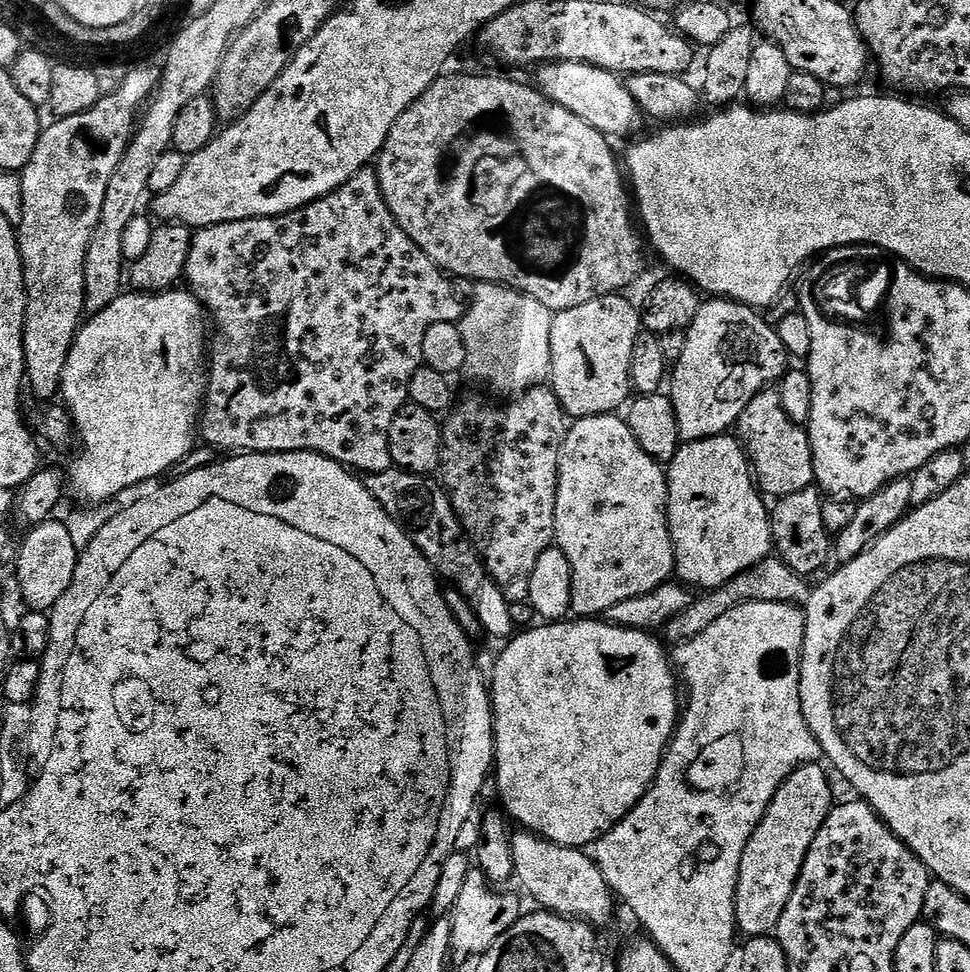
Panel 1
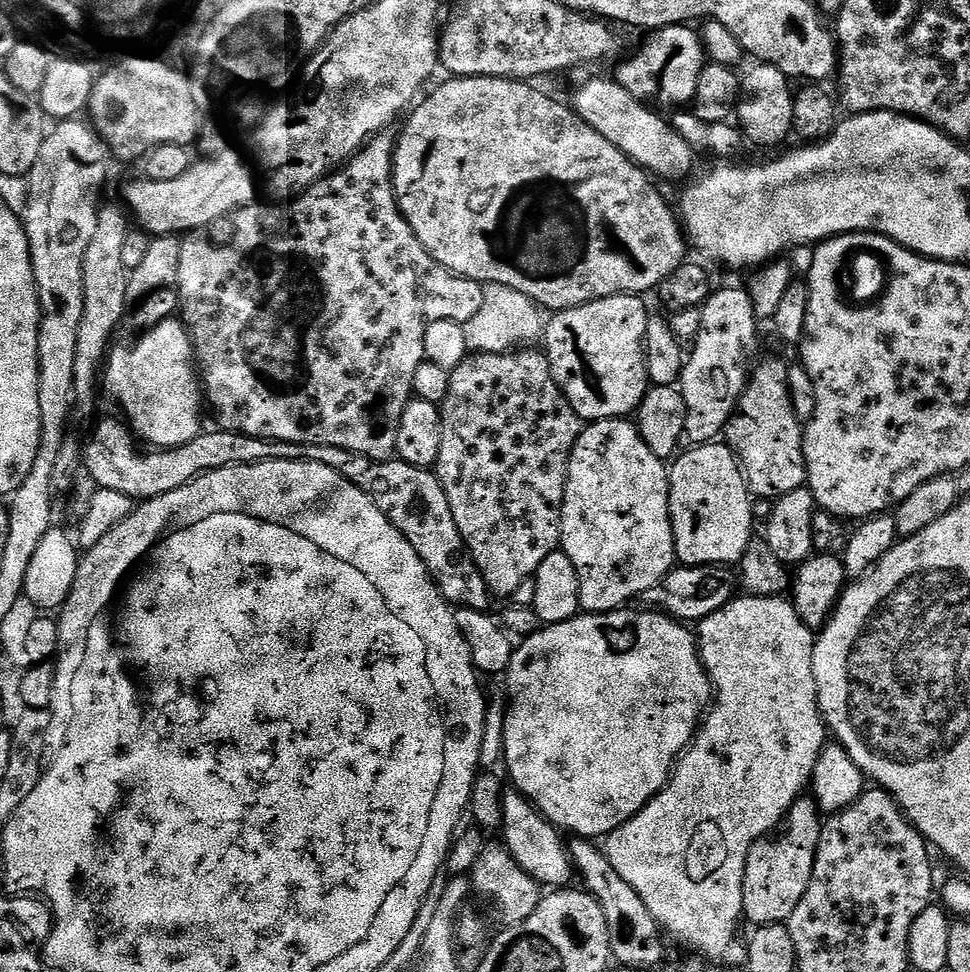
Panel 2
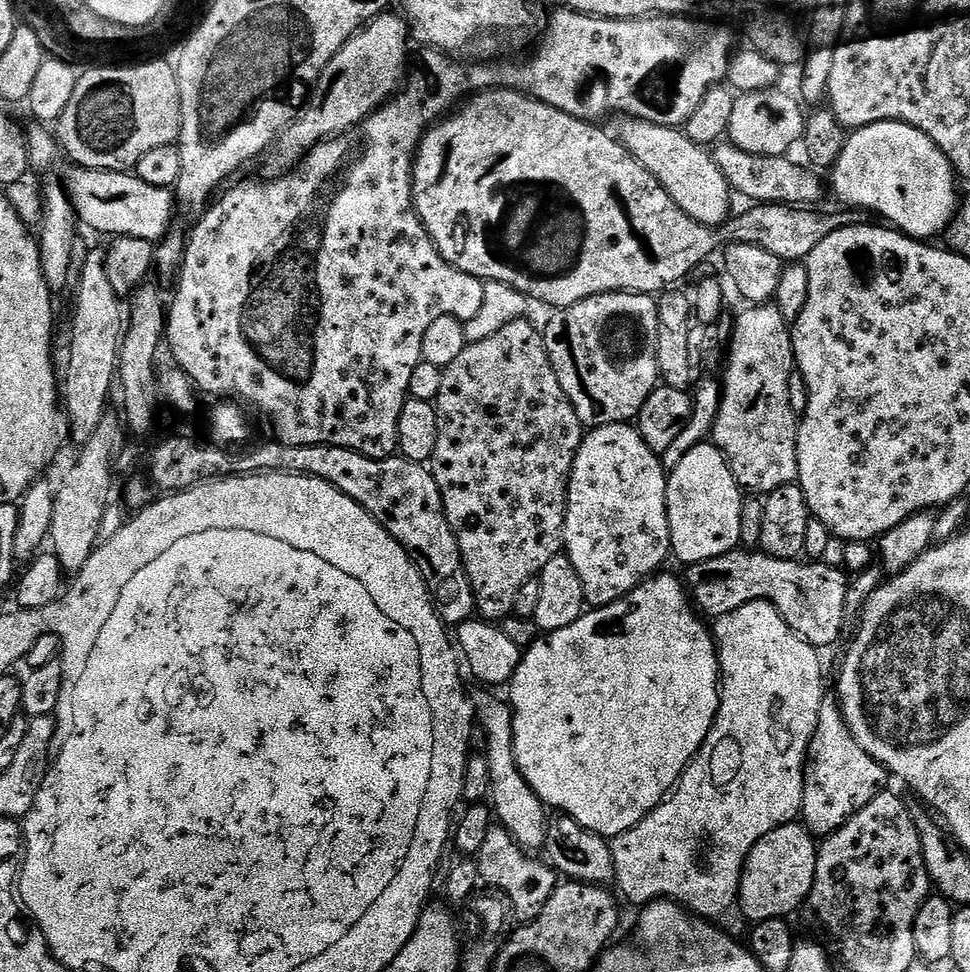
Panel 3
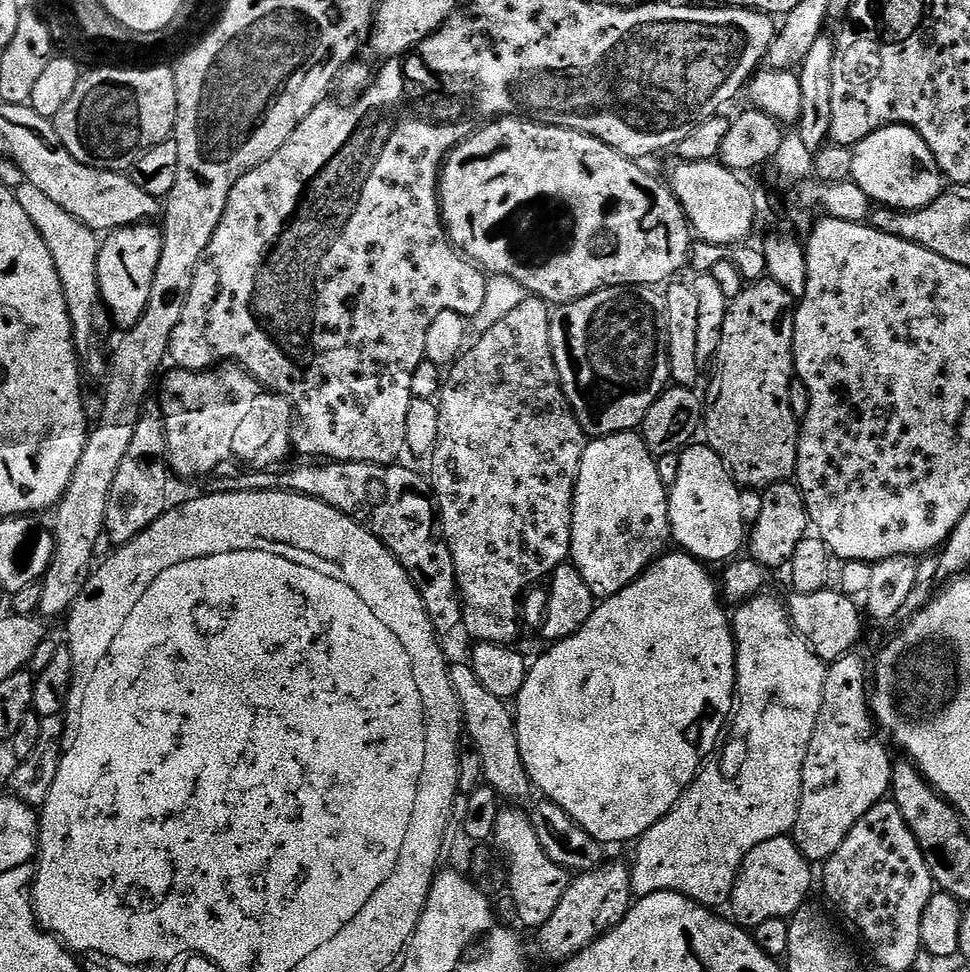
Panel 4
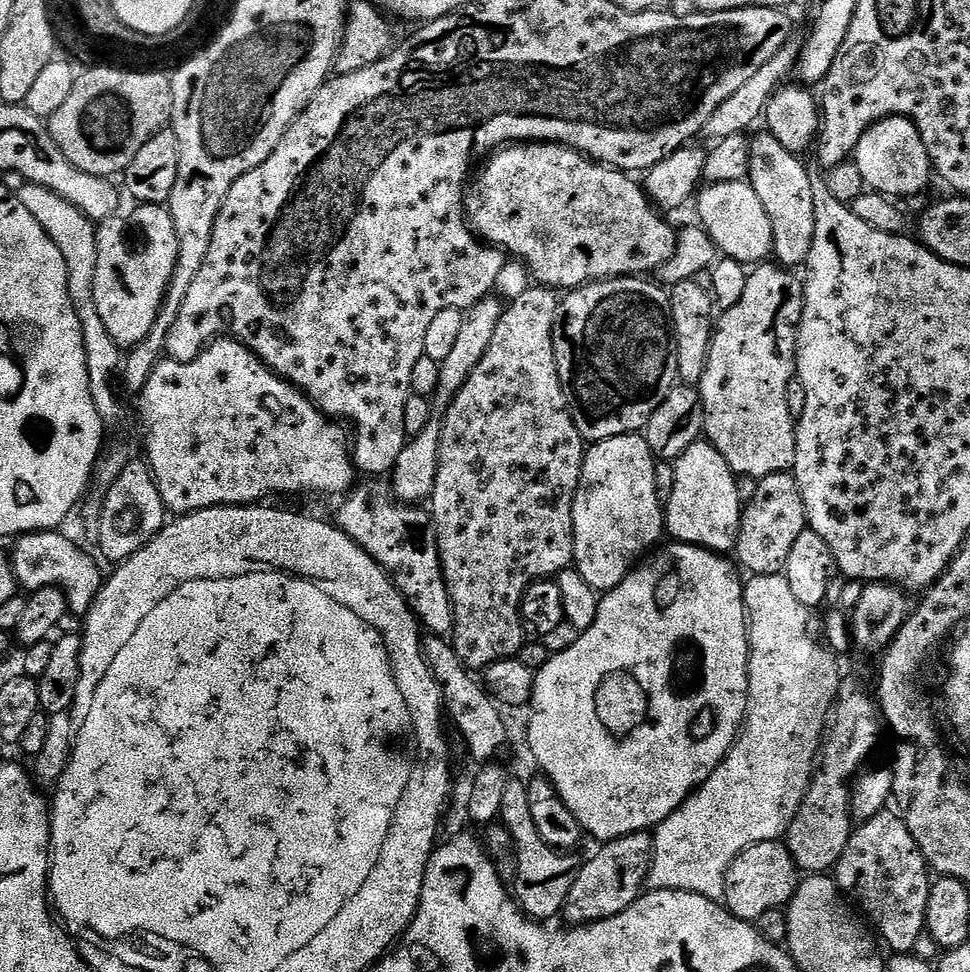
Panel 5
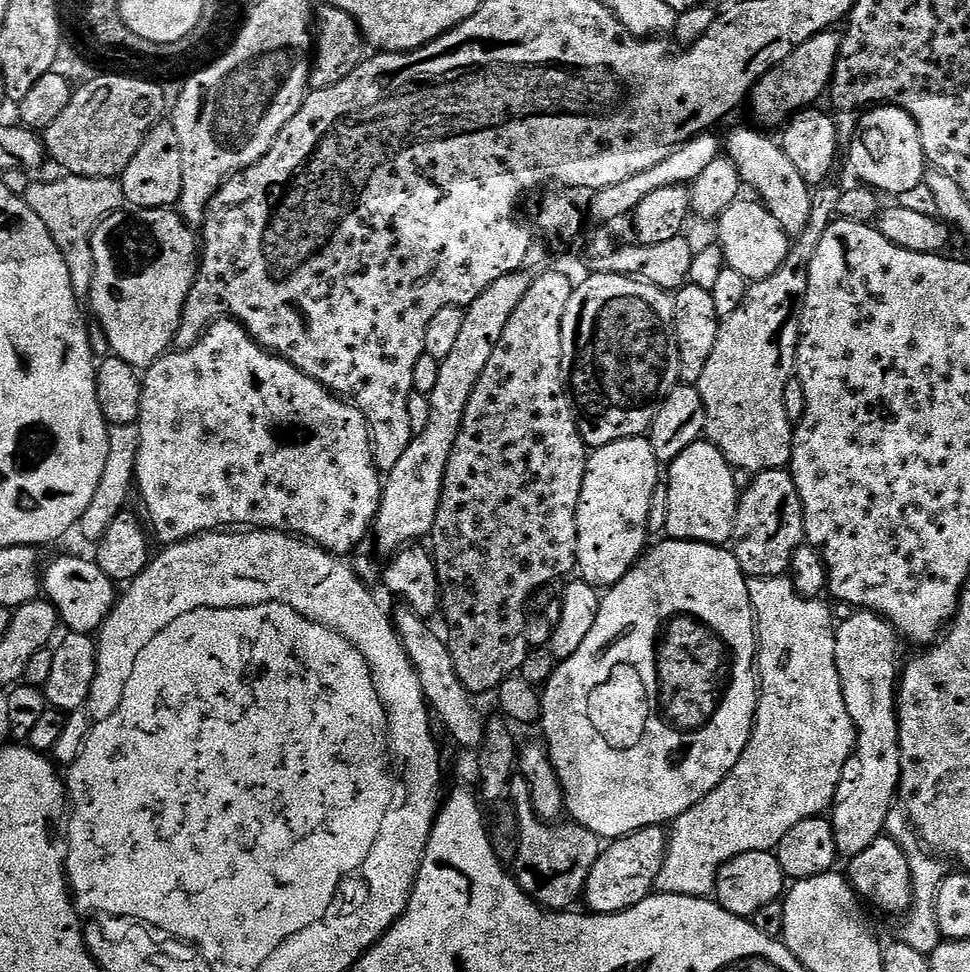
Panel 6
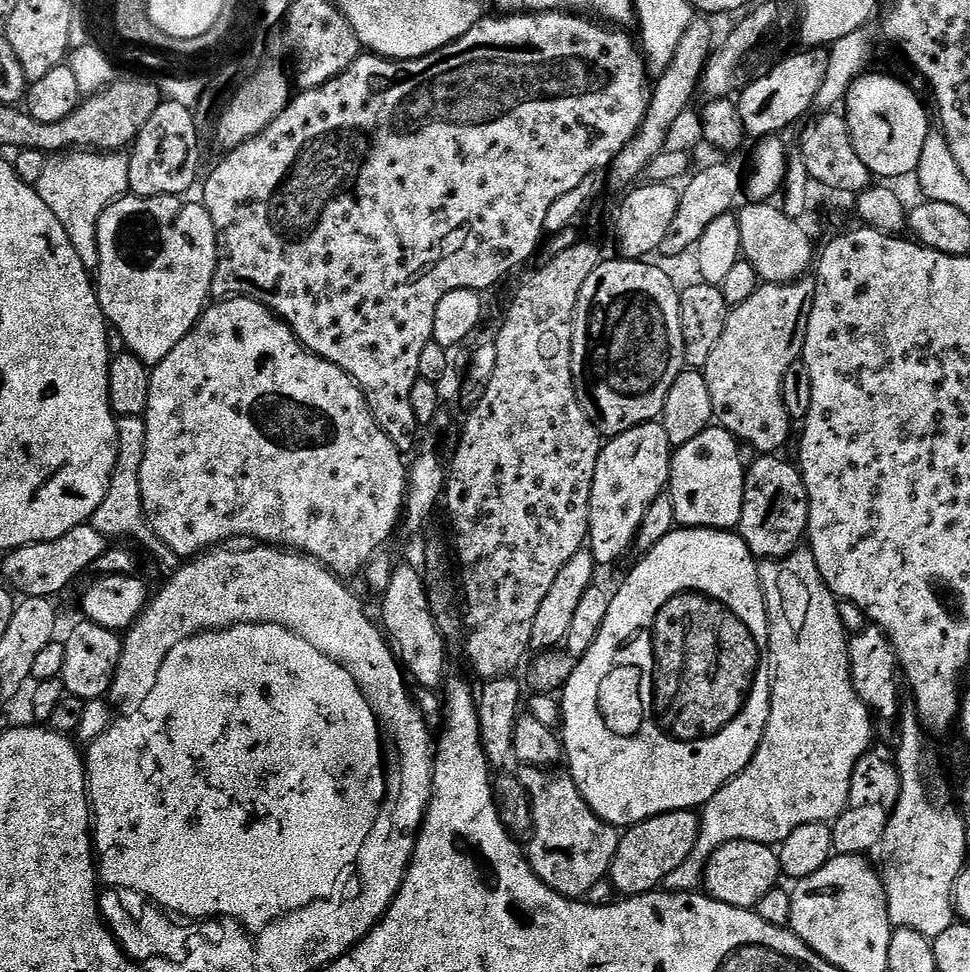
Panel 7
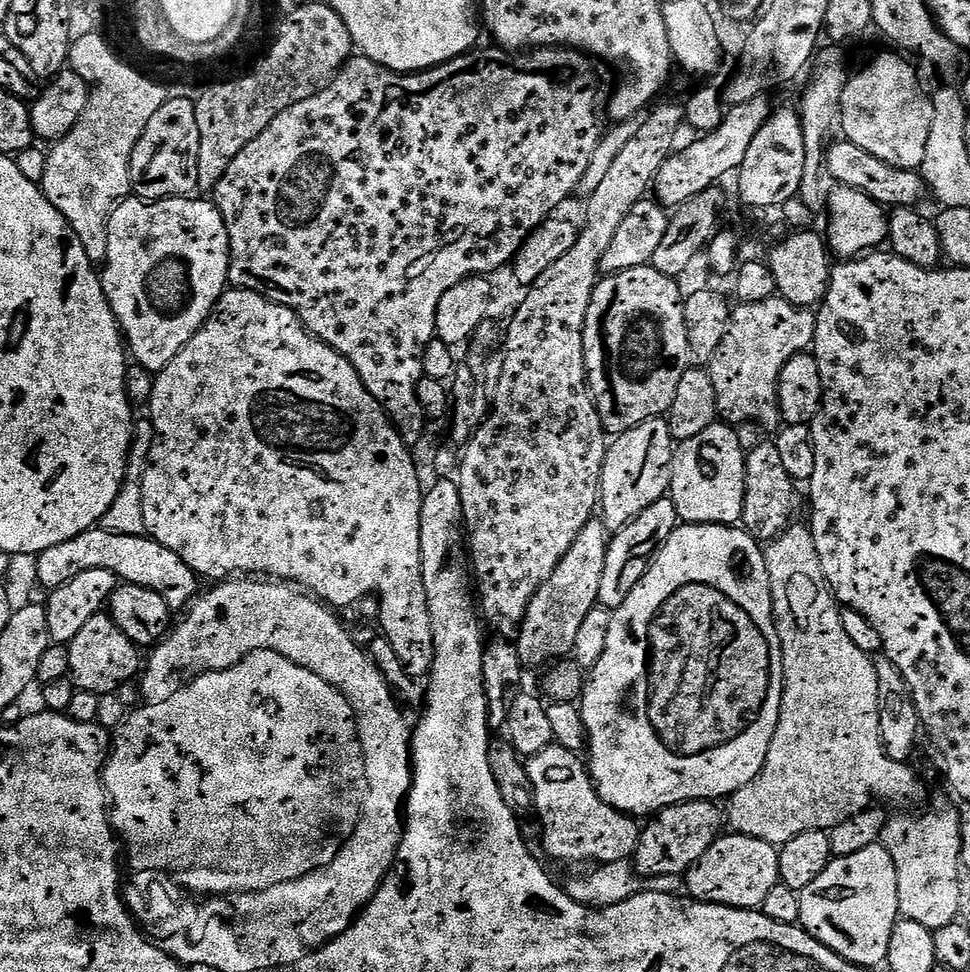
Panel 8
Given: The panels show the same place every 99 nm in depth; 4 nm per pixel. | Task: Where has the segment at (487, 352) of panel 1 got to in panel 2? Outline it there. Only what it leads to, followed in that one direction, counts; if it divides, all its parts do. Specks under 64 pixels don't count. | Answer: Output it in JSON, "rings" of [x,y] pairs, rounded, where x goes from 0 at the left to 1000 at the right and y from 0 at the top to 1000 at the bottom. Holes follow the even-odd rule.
{"rings":[[[516,292],[499,293],[497,315],[489,327],[477,330],[480,356],[488,363],[527,362],[537,356],[544,356],[547,350],[556,351],[559,346],[558,318],[542,302]]]}

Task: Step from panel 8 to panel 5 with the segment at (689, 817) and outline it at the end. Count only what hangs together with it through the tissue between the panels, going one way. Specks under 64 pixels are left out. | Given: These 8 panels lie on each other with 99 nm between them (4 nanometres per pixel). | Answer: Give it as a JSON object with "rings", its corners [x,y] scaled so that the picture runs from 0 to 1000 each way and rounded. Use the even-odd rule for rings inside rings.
{"rings":[[[655,856],[648,860],[639,860],[619,870],[619,873],[607,885],[603,884],[599,888],[596,903],[592,903],[592,912],[588,912],[588,920],[581,929],[580,945],[586,945],[587,952],[597,953],[611,947],[624,947],[641,940],[645,932],[653,930],[662,921],[668,909],[668,897],[672,893],[672,865],[673,861],[668,856]]]}

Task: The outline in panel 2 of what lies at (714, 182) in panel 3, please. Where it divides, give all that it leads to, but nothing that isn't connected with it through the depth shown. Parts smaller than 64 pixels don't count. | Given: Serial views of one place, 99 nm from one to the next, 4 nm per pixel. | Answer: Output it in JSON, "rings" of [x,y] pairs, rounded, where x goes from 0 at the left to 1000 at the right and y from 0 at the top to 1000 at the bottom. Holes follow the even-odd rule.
{"rings":[[[634,81],[627,82],[606,82],[588,102],[589,110],[601,121],[602,124],[611,132],[625,146],[637,150],[641,158],[645,158],[652,166],[667,175],[673,182],[686,181],[687,184],[693,185],[696,181],[701,181],[704,177],[709,177],[713,173],[713,160],[715,153],[711,151],[703,141],[695,135],[692,127],[685,123],[676,115],[671,115],[671,110],[666,109],[665,104],[656,103],[648,97],[640,86],[635,85]]]}

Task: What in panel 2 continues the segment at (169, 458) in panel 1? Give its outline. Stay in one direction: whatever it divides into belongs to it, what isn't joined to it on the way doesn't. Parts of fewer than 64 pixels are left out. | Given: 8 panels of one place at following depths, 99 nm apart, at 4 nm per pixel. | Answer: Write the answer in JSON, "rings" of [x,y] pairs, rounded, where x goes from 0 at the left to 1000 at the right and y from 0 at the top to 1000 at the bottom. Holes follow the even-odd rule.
{"rings":[[[174,327],[172,329],[169,329],[163,335],[154,338],[152,342],[147,343],[141,350],[143,351],[134,357],[119,355],[112,361],[108,369],[108,377],[105,381],[106,402],[108,403],[109,401],[124,416],[125,420],[128,422],[133,432],[131,432],[131,435],[133,436],[135,443],[146,455],[148,453],[155,456],[153,458],[159,461],[182,461],[186,458],[191,458],[192,455],[196,455],[199,453],[199,451],[206,448],[210,438],[208,437],[208,422],[210,423],[210,406],[202,380],[201,362],[198,358],[198,349],[195,348],[193,338],[185,328]]]}

